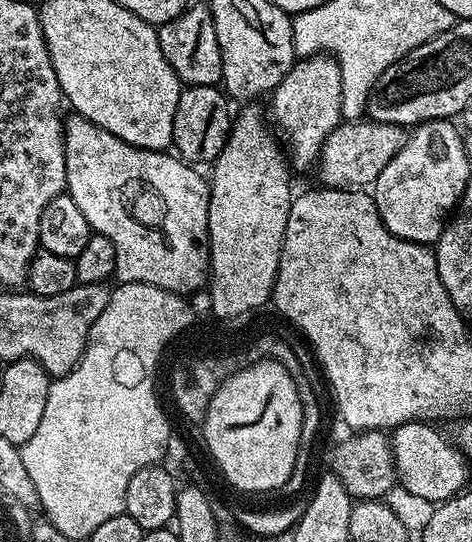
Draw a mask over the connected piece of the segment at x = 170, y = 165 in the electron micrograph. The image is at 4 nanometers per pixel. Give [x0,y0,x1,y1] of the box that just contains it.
[64,114,210,293]

